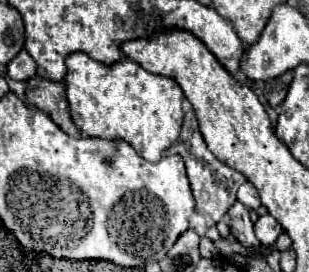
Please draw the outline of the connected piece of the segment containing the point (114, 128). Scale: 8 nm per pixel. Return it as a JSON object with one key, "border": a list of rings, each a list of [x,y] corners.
{"border":[[[84,52],[66,58],[68,74],[64,78],[72,122],[82,136],[124,140],[148,162],[158,162],[172,142],[176,142],[182,126],[182,88],[166,76],[146,72],[130,58],[116,64],[102,64]]]}

